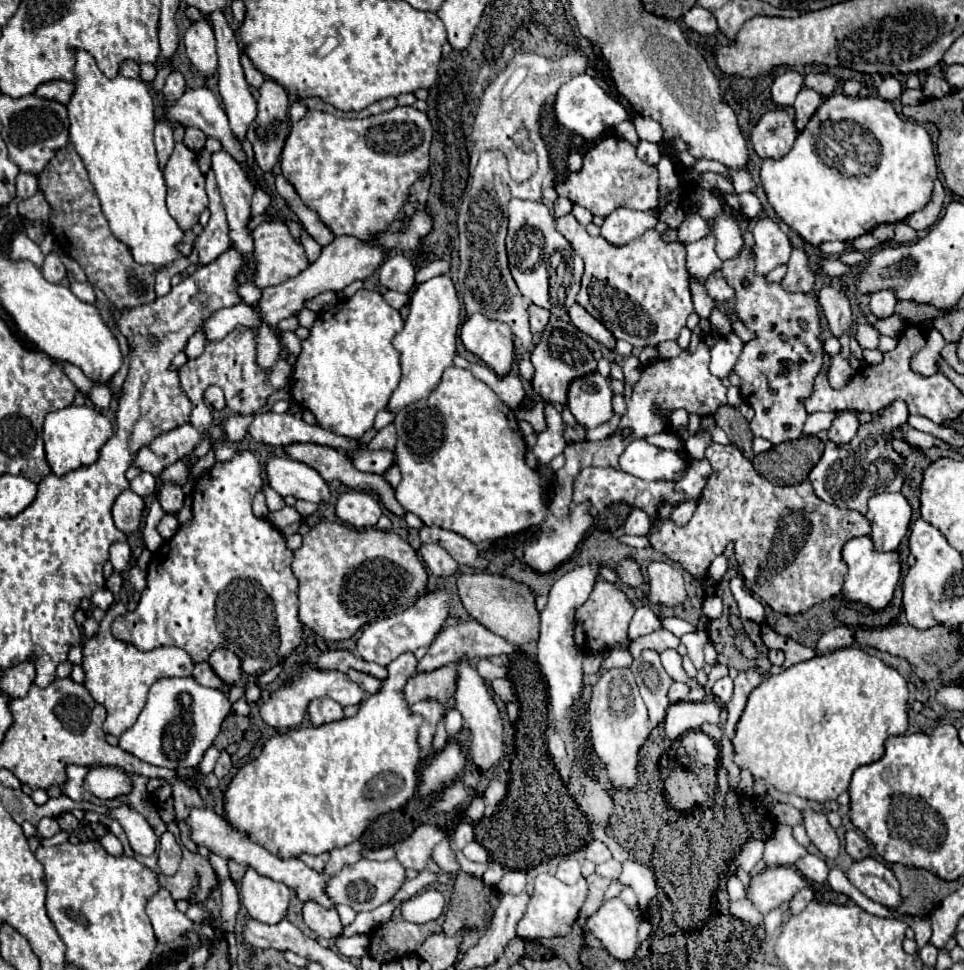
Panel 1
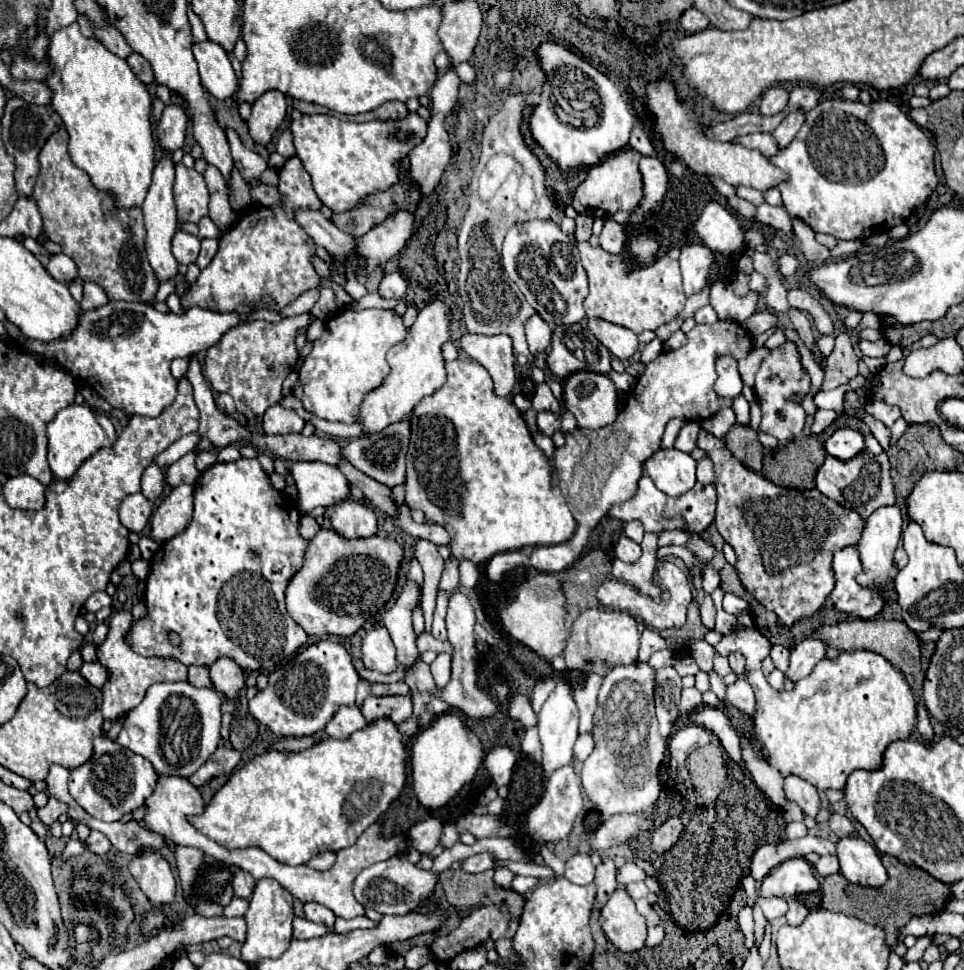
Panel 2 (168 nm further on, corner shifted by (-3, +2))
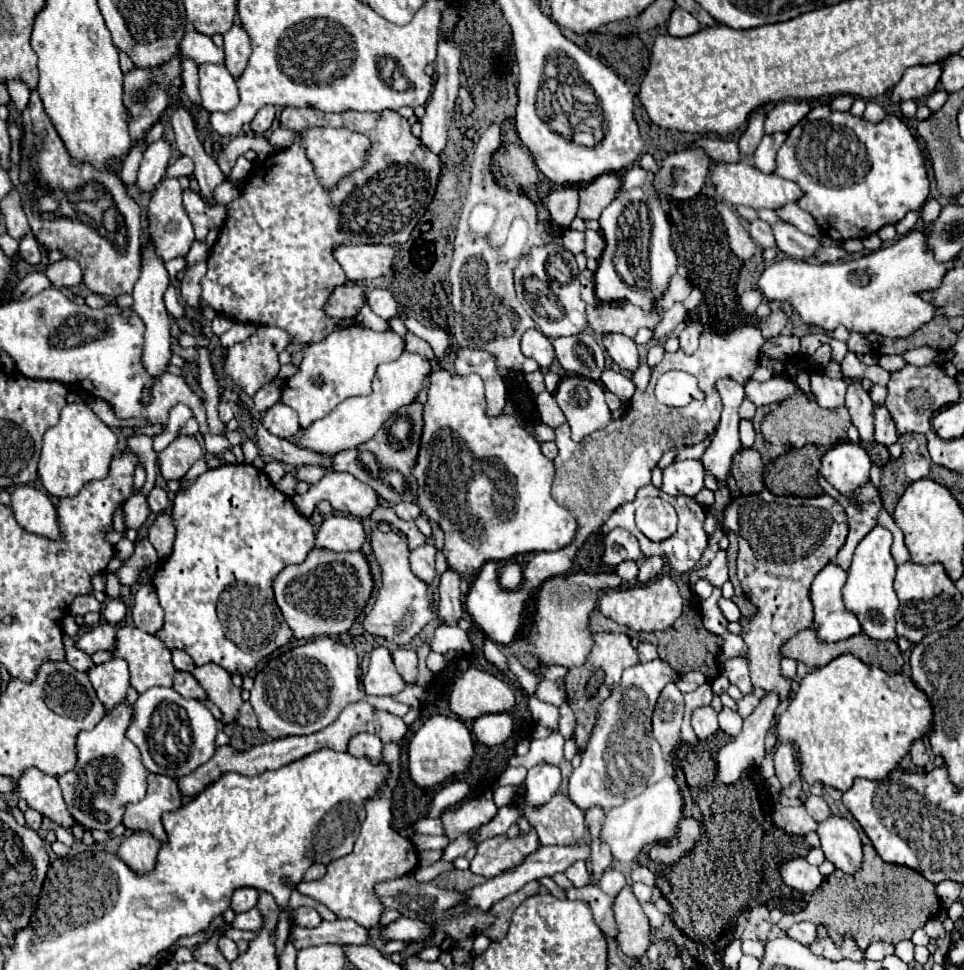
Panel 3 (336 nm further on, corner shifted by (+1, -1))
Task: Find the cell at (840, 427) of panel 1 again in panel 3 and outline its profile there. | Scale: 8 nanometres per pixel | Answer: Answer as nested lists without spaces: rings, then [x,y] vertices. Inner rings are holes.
[[[839,443],[833,449],[829,449],[821,459],[819,473],[843,495],[849,497],[849,501],[855,503],[855,491],[869,483],[869,471],[871,461],[867,451],[861,445],[855,443]]]

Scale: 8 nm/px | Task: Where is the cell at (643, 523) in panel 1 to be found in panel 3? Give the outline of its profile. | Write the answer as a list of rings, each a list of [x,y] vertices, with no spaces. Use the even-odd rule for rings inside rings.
[[[613,529],[603,537],[603,563],[609,567],[617,567],[623,561],[637,561],[641,557],[641,549],[637,539],[625,529]]]

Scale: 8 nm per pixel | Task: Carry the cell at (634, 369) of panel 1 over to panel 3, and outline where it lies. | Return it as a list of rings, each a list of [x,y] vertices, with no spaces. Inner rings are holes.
[[[563,377],[559,381],[555,399],[571,427],[573,441],[581,441],[609,425],[611,411],[603,393],[597,381],[585,377]]]

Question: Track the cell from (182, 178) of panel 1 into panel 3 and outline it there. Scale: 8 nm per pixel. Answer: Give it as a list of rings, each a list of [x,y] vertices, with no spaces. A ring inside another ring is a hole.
[[[193,191],[183,193],[183,203],[185,203],[187,215],[195,227],[195,239],[197,241],[205,241],[207,231],[211,227],[221,227],[221,223],[225,219],[225,207],[221,207],[221,205],[207,207],[203,203],[203,199]]]

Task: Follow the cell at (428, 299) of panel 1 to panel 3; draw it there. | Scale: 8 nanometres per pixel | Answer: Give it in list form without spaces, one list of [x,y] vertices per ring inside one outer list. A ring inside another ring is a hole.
[[[403,351],[403,355],[397,361],[383,363],[377,369],[377,375],[373,379],[373,393],[367,397],[349,397],[343,403],[339,403],[333,411],[329,411],[323,419],[313,421],[307,429],[303,429],[303,435],[299,439],[299,445],[315,451],[323,457],[333,457],[339,451],[353,449],[365,441],[369,441],[377,429],[403,405],[409,405],[421,391],[423,377],[431,371],[429,361],[423,355]]]

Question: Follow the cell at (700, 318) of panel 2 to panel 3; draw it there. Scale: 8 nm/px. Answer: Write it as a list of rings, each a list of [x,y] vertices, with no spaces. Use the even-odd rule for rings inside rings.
[[[689,323],[681,333],[679,333],[679,345],[683,353],[695,353],[699,345],[699,335],[701,335],[701,325],[699,323]]]

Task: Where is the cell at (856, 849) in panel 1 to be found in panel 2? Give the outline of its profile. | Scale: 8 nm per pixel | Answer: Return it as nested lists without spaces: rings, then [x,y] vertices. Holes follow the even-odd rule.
[[[835,812],[829,818],[829,826],[839,838],[847,838],[849,834],[857,834],[857,830],[851,824],[851,820],[847,816],[841,816],[841,814],[835,814]]]

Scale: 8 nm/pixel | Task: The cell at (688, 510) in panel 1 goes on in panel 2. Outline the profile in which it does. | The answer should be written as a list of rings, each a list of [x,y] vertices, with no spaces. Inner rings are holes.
[[[667,530],[667,532],[661,532],[659,536],[659,546],[665,546],[665,544],[679,544],[683,546],[689,538],[689,532],[687,530]]]

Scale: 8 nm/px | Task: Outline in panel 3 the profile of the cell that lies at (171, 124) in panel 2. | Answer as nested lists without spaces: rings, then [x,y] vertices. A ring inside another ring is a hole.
[[[159,139],[151,147],[147,147],[137,175],[137,187],[141,193],[155,191],[155,187],[161,183],[165,175],[169,157],[171,157],[171,145],[165,139]]]

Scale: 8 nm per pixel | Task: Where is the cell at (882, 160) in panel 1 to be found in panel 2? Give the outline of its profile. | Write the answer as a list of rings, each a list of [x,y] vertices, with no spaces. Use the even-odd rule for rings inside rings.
[[[823,100],[807,112],[807,120],[795,140],[773,156],[771,162],[787,174],[787,180],[779,182],[777,186],[787,214],[803,220],[815,234],[831,234],[837,240],[863,240],[871,232],[889,232],[893,226],[907,222],[917,210],[921,210],[939,184],[931,140],[915,122],[907,118],[905,112],[891,102],[863,104],[859,100]]]

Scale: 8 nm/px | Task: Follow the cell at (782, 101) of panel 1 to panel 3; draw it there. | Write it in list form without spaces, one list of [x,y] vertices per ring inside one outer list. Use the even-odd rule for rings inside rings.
[[[757,111],[751,119],[749,119],[749,125],[745,129],[745,133],[741,135],[739,139],[739,149],[741,153],[745,153],[745,157],[753,157],[757,145],[761,143],[763,139],[763,121],[765,121],[765,115],[761,111]]]

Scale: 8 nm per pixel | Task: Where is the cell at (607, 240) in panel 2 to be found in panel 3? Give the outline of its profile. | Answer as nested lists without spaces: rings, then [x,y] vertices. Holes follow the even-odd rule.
[[[587,229],[587,231],[585,231],[585,249],[583,249],[585,257],[587,257],[587,259],[589,259],[589,257],[599,259],[601,253],[603,253],[603,249],[605,249],[605,241],[603,241],[601,233]]]

